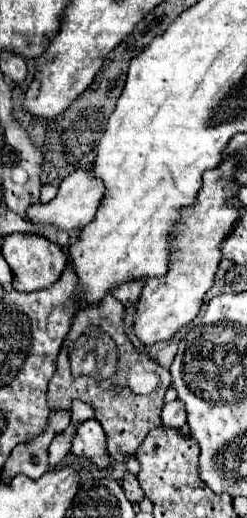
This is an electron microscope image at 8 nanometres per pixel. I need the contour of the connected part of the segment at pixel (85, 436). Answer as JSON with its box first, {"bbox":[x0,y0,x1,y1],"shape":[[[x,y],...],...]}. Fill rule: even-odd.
{"bbox":[72,419,112,471],"shape":[[[96,419],[78,425],[78,433],[72,439],[72,453],[90,459],[100,471],[112,471],[112,459],[106,451],[106,435]]]}

